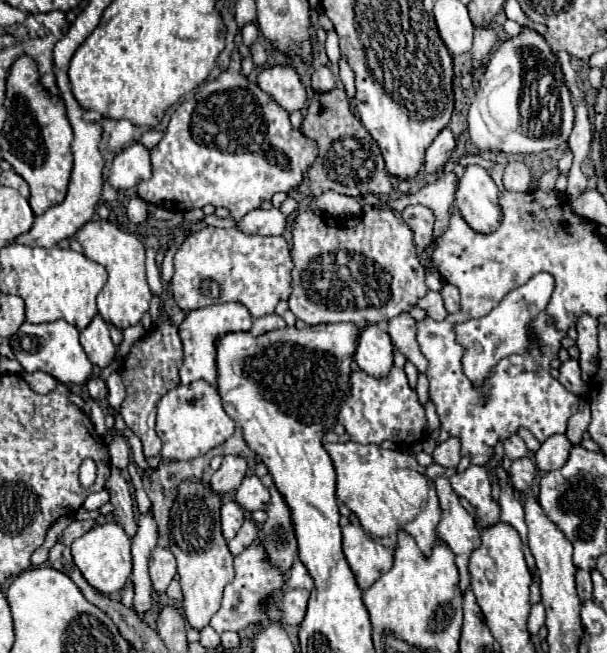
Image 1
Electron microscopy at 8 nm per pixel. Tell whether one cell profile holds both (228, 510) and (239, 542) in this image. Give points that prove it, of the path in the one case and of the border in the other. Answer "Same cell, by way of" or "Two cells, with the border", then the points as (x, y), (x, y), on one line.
Two cells, with the border (227, 541), (231, 540), (238, 533), (238, 530), (240, 530), (240, 528), (242, 527), (242, 524), (244, 523), (245, 517), (247, 515)

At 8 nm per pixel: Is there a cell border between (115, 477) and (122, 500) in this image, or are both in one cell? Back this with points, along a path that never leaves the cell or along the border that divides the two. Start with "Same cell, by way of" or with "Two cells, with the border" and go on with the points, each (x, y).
Same cell, by way of (118, 489)

